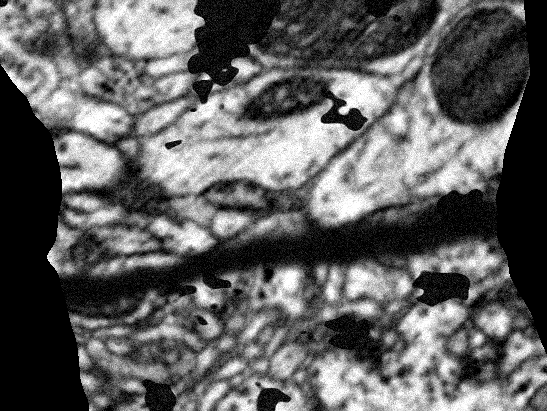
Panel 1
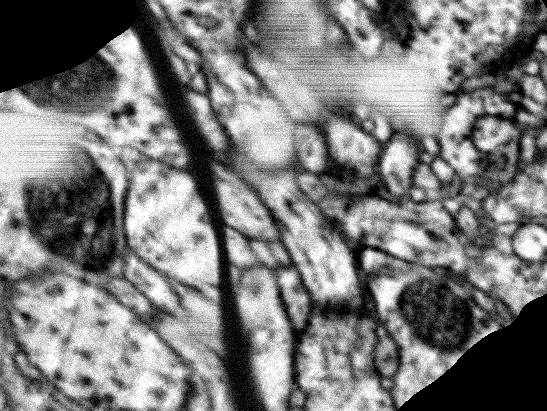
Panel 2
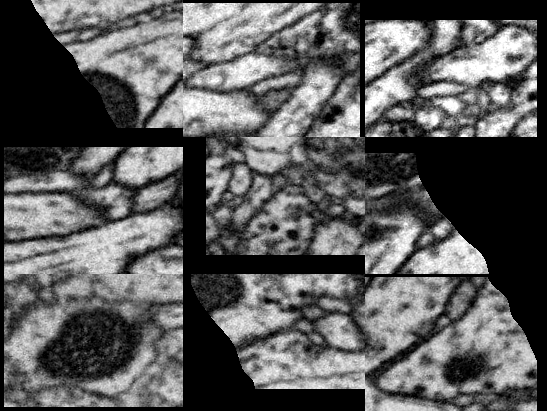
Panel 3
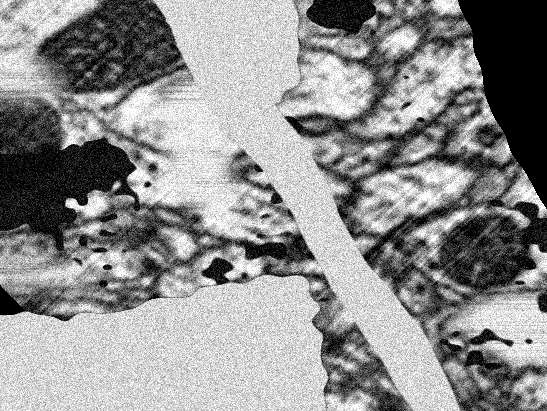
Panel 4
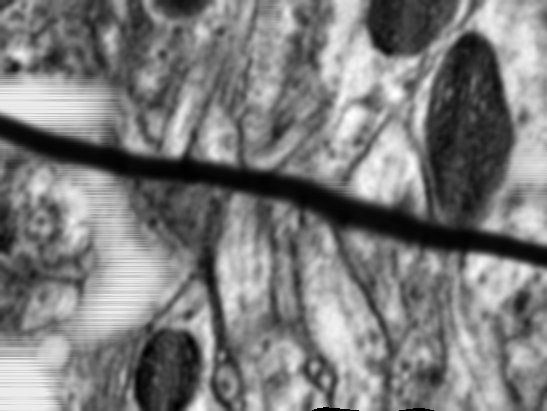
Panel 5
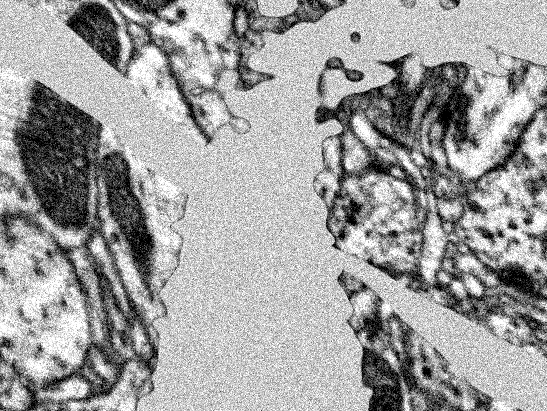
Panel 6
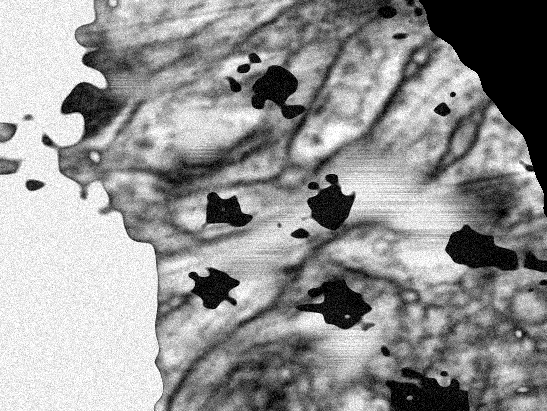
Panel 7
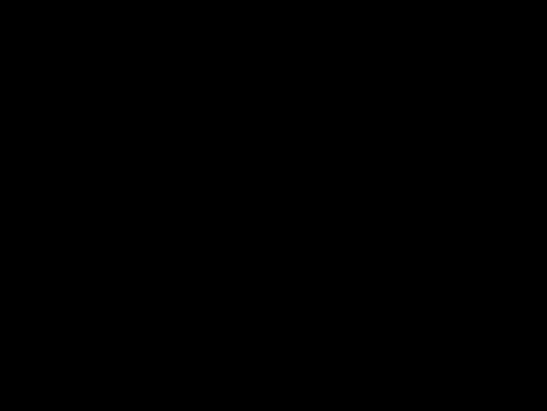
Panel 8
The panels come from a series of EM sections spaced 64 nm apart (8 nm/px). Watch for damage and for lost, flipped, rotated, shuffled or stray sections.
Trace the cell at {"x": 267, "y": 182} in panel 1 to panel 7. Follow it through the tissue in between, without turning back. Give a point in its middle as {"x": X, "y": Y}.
{"x": 165, "y": 130}

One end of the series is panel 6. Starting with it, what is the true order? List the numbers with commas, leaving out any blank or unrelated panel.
6, 1, 4, 5, 2, 7, 3

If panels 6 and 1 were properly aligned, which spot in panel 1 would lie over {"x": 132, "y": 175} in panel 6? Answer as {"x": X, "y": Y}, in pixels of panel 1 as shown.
{"x": 312, "y": 109}

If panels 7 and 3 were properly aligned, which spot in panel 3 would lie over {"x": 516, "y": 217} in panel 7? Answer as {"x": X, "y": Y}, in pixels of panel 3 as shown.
{"x": 501, "y": 390}

